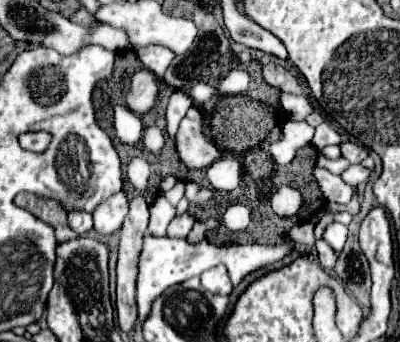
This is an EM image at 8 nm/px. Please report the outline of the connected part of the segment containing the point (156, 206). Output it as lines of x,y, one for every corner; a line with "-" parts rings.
158,195
150,205
148,231
152,235
166,235
166,227
174,219
174,215
176,215
176,207
172,207
164,195

